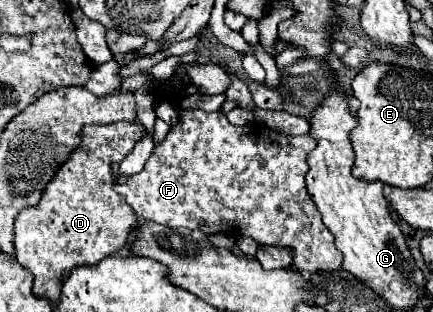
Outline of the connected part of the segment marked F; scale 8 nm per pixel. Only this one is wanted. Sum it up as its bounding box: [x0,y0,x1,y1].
[113,108,343,274]

